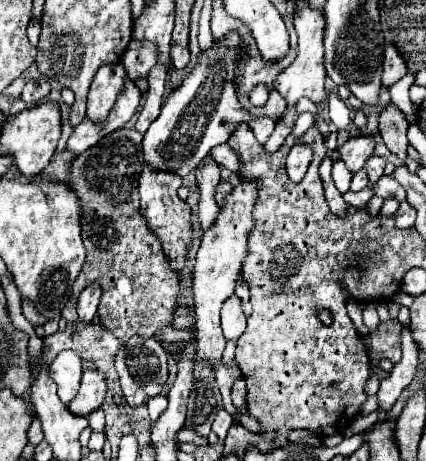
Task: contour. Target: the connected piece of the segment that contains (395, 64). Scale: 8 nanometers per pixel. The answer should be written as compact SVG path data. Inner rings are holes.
M392 43L386 45L382 69L384 69L382 71L382 85L384 87L392 87L396 81L400 81L408 73L408 67L406 67L404 57L398 53L398 49Z

